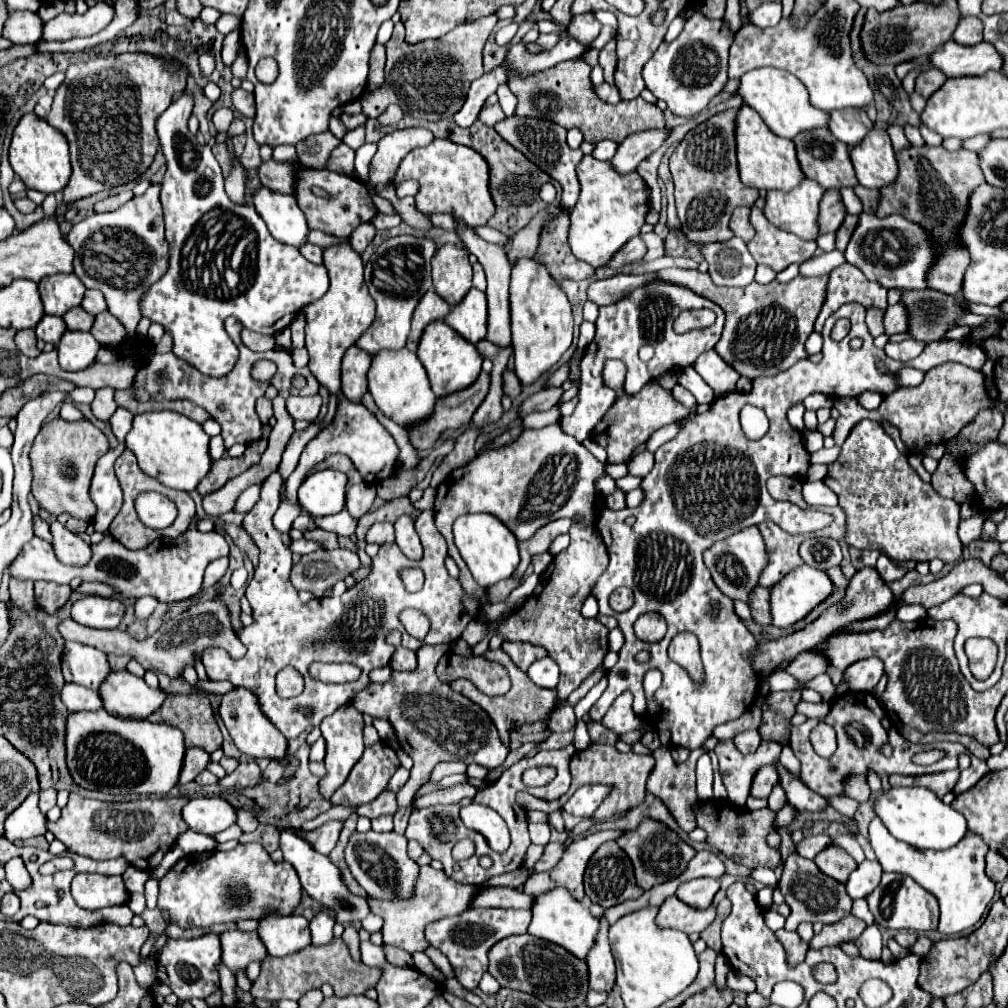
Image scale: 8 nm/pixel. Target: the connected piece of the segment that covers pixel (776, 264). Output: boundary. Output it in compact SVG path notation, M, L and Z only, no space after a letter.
M752 208L752 224L756 234L748 242L748 250L758 264L766 264L774 272L782 272L790 264L802 264L814 256L814 242L808 244L798 236L776 228L758 208Z

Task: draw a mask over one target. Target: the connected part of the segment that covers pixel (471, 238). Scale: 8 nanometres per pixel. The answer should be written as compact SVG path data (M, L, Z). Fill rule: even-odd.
M458 222L458 236L462 238L462 242L466 244L468 252L474 254L478 258L478 262L484 266L486 278L488 278L488 288L486 288L486 296L488 296L488 336L486 340L500 344L500 346L508 346L510 344L510 292L508 292L508 284L510 284L510 262L506 258L504 246L498 244L490 244L486 240L482 240L480 236L476 236L470 226L466 226L464 222Z

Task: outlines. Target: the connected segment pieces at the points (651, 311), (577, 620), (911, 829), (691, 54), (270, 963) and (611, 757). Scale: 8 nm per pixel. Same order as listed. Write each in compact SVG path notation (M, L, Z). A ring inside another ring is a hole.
M660 282L660 294L644 294L644 302L636 302L632 296L626 296L624 300L618 300L612 306L600 308L600 316L596 320L596 336L594 340L586 346L580 372L582 372L582 386L578 390L578 406L570 418L560 418L560 426L566 434L574 436L578 442L584 442L592 428L600 422L604 412L612 406L616 400L616 392L604 384L604 364L606 360L622 360L626 364L626 382L624 382L624 392L626 394L636 394L642 390L644 384L660 378L666 372L678 372L682 368L688 368L696 362L696 358L712 350L714 344L720 340L724 326L724 310L716 306L714 302L694 294L688 288L672 286ZM684 308L710 308L716 312L716 322L710 328L702 328L696 332L688 334L676 334L672 330L672 322L678 316L680 310ZM642 344L652 344L656 354L652 360L642 362L638 358L638 348Z
M572 524L570 538L570 546L554 556L546 572L540 576L536 590L518 610L500 620L496 628L496 634L504 640L524 640L548 650L560 666L560 684L556 688L560 700L566 700L570 692L582 684L584 676L594 672L594 618L584 618L580 608L608 568L608 552L594 528L586 530Z
M890 788L888 792L880 794L874 810L898 840L904 840L906 844L922 850L948 850L956 846L968 832L966 818L952 806L944 804L928 788Z
M694 10L688 18L682 34L656 50L656 54L646 62L642 78L646 88L660 100L668 104L668 110L676 116L692 118L700 114L708 102L722 92L728 82L728 50L736 38L736 32L724 20L706 18L702 12Z
M334 938L328 946L308 946L306 952L296 952L292 956L284 958L272 958L264 960L258 980L252 984L250 994L258 1000L300 1000L306 992L320 988L322 984L330 984L334 988L336 996L348 996L348 994L364 994L366 990L374 988L380 980L378 968L368 968L364 964L356 964L350 958L350 952L346 944L340 938Z
M590 744L586 750L580 750L576 752L576 756L572 756L572 764L570 764L570 772L572 772L572 786L570 790L560 796L558 800L542 800L542 798L536 798L528 792L520 792L520 796L516 800L520 800L520 806L524 810L542 810L542 812L554 812L558 808L562 808L568 798L580 788L580 786L586 786L586 784L612 784L614 790L612 790L612 796L608 796L608 800L603 800L602 804L597 808L594 815L585 821L577 824L573 829L574 835L582 835L595 823L595 821L606 820L607 818L620 814L620 812L626 812L626 810L632 810L640 804L644 804L644 796L646 796L646 782L654 770L654 756L652 754L634 754L634 752L628 752L628 754L622 754L618 752L614 746L602 746L602 744Z

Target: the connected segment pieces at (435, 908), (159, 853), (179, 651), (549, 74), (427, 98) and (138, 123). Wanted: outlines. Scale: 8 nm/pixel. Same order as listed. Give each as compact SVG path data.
M420 866L420 880L416 884L416 892L414 892L412 900L384 902L384 900L368 898L368 902L372 904L372 914L378 914L384 920L384 926L382 926L384 944L398 946L412 954L412 952L430 948L430 942L424 936L424 930L428 924L448 918L448 916L462 914L464 910L472 908L472 900L476 898L478 892L480 892L480 886L476 886L476 884L474 886L460 884L456 880L450 880L444 874L444 870L434 870L432 866Z
M78 792L70 794L62 816L48 824L48 830L66 844L70 852L88 856L92 860L110 860L126 858L134 868L152 872L164 858L168 850L176 844L176 838L190 830L182 820L182 808L188 798L160 798L160 800L136 800L136 802L100 802L80 796Z
M212 596L210 600L196 604L196 608L190 608L188 612L178 616L176 620L170 620L168 624L160 626L158 632L148 636L146 640L134 640L126 632L120 632L120 630L92 630L88 626L80 626L74 620L62 622L58 628L60 628L60 634L66 636L66 640L74 640L74 642L80 642L86 646L94 646L94 648L102 650L104 654L118 654L118 656L126 654L126 656L138 660L146 670L162 672L170 678L182 678L184 668L194 666L196 656L200 658L206 648L220 646L230 656L238 656L238 658L242 658L246 652L244 644L236 636L236 630L232 626L230 608L222 600L222 596Z
M580 60L560 62L526 80L512 80L512 84L508 86L518 96L518 108L516 108L518 116L544 118L564 126L566 130L578 128L584 134L584 140L592 144L598 144L600 140L606 138L620 142L624 140L624 136L640 130L660 128L660 126L664 128L664 114L656 104L644 102L642 98L622 100L618 104L608 104L600 100L590 80L590 66Z
M496 14L484 16L472 24L462 24L460 28L450 30L442 38L418 44L408 44L404 40L404 24L398 22L392 38L386 42L386 80L378 90L362 96L362 112L368 118L378 118L388 104L400 104L404 114L418 120L438 122L452 118L462 108L470 82L484 74L482 48L496 22Z
M142 52L102 56L70 66L66 70L66 80L56 90L52 108L46 116L46 122L58 128L70 144L72 178L68 182L68 188L64 188L62 192L62 204L70 206L80 198L88 198L102 190L128 184L136 180L140 174L144 174L152 164L154 154L160 146L154 130L156 116L160 116L170 106L174 94L178 90L182 92L184 86L186 86L186 76L164 72L164 68L160 68L160 60L152 60L150 54L142 54Z

